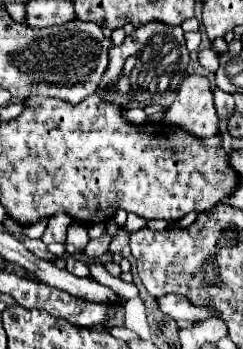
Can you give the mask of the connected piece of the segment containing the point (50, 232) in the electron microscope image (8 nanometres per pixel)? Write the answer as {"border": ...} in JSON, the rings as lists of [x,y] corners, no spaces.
{"border":[[[58,212],[54,214],[50,220],[48,220],[48,228],[42,236],[42,242],[44,244],[50,244],[50,242],[64,242],[66,240],[66,228],[70,224],[70,216],[66,216],[66,212]]]}

